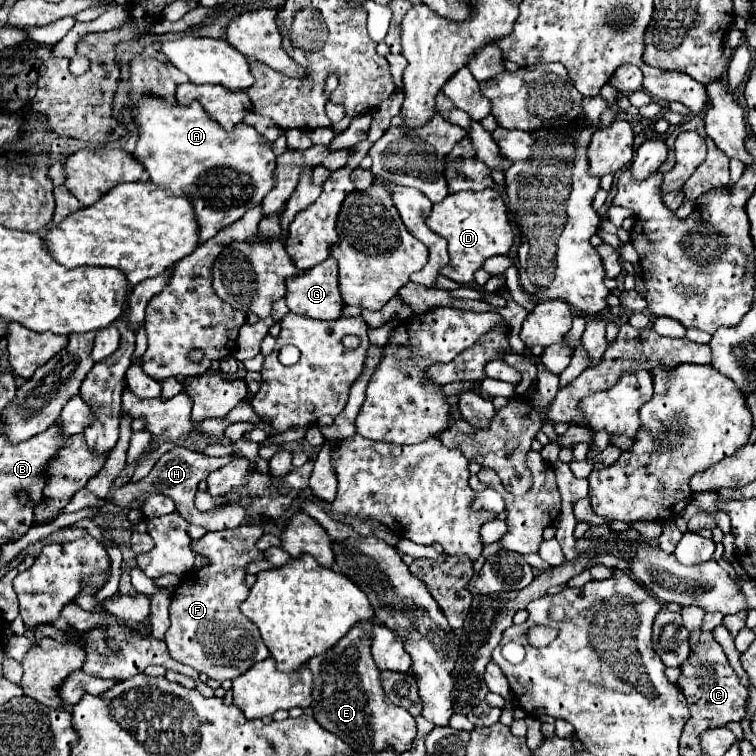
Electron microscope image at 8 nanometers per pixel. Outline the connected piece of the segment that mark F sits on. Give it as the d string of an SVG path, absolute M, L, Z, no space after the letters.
M242 524L234 530L208 532L200 540L194 540L190 546L194 554L204 556L204 566L186 572L172 596L172 624L164 638L170 656L218 682L234 680L270 656L256 624L240 612L240 602L248 598L248 586L244 582L246 566L264 558L264 552L256 548L262 534L262 524Z

